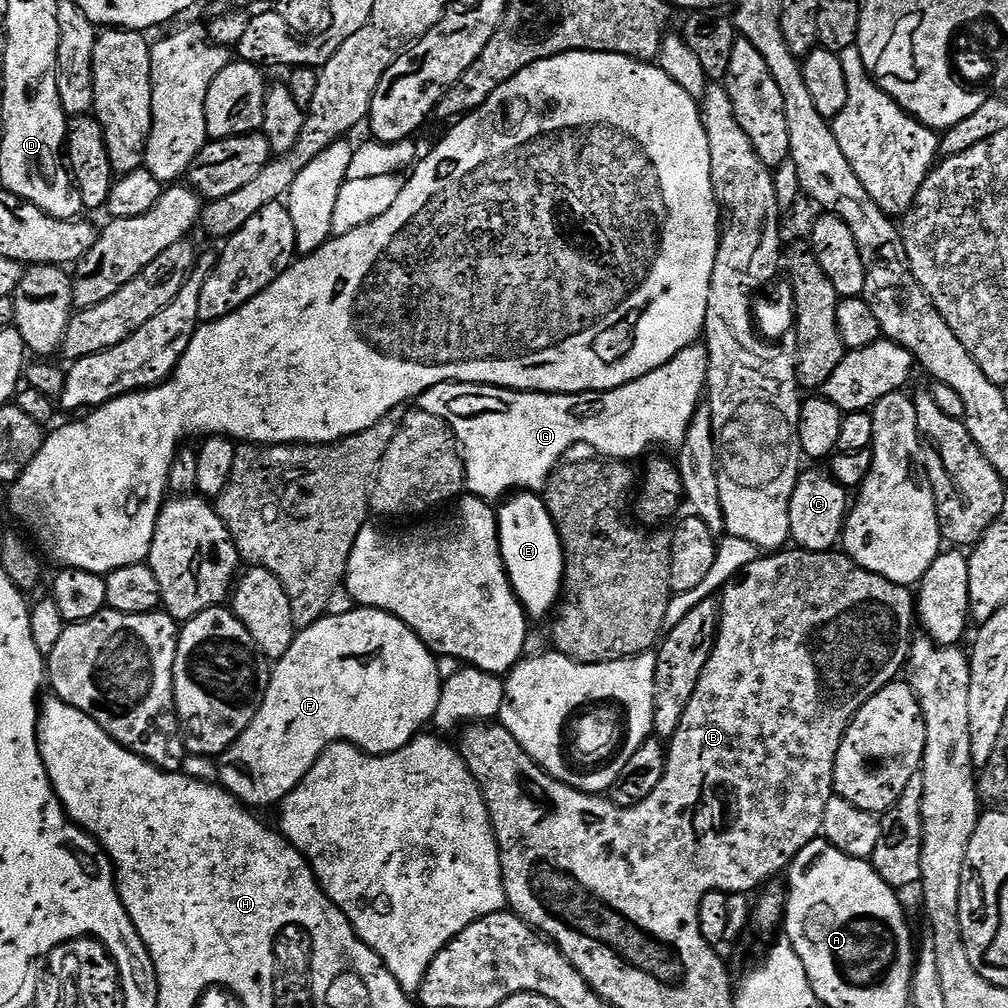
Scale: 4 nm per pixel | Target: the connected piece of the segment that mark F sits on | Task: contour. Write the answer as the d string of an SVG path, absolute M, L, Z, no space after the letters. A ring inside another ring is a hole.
M358 606L354 610L350 610L350 614L338 614L337 616L325 614L321 616L320 620L314 622L309 628L299 629L290 650L286 650L282 659L275 661L270 686L266 690L266 698L262 702L258 714L254 714L254 722L250 722L250 726L246 726L243 734L218 757L218 783L220 787L225 788L231 796L235 796L241 804L251 806L253 809L264 808L267 804L276 806L294 791L298 782L302 782L302 778L306 778L306 774L312 769L314 762L318 762L318 758L332 744L352 744L372 756L385 756L391 752L402 750L402 746L406 746L415 736L421 735L427 729L424 728L427 724L429 727L433 723L442 687L436 661L437 657L434 653L403 622L377 608Z

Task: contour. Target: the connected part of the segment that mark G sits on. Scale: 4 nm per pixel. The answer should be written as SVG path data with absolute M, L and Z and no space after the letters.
M703 343L691 344L689 348L681 348L680 353L670 362L666 362L658 370L630 382L626 386L618 386L609 392L582 392L579 394L557 394L554 392L518 392L514 388L496 388L492 384L439 384L430 390L426 390L418 398L419 411L426 414L434 414L442 418L449 426L456 439L460 441L460 446L464 454L464 474L466 477L466 488L469 493L489 502L500 502L509 494L515 494L521 490L540 490L547 485L549 477L556 471L558 465L565 459L564 456L575 444L589 444L592 448L597 448L601 457L609 460L623 460L625 462L635 461L635 456L640 456L643 452L651 450L655 444L665 444L672 450L679 449L686 438L686 430L694 418L696 409L701 407L702 397L706 392L708 383L708 350Z

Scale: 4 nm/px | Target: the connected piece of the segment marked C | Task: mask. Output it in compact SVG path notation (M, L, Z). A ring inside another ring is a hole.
M801 471L790 498L790 540L797 549L806 552L830 552L841 543L844 523L850 509L849 489L827 471Z

